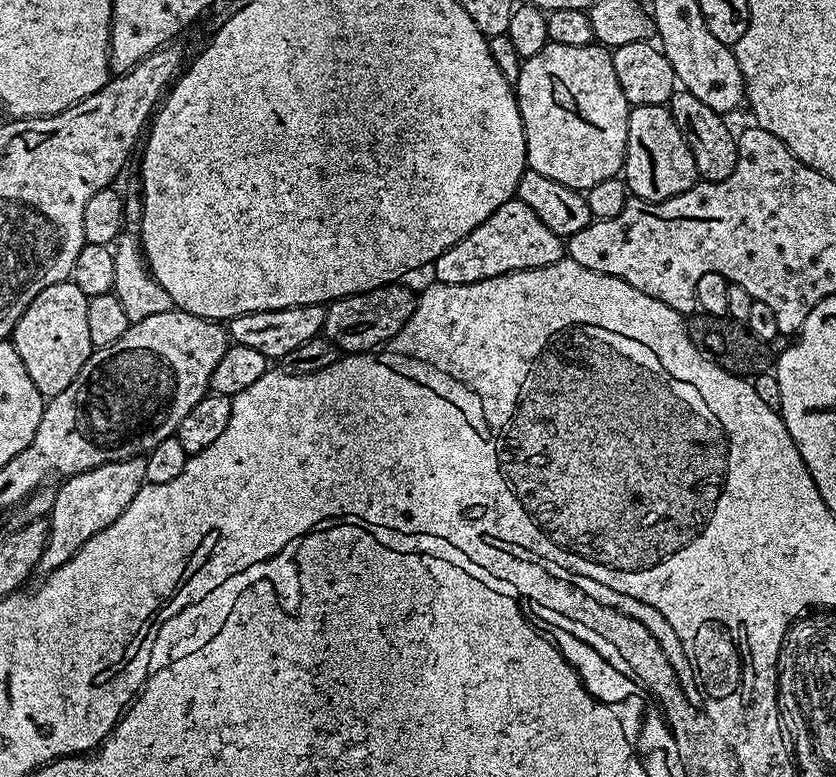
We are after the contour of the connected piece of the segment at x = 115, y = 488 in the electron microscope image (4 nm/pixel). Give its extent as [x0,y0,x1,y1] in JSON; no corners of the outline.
[38,460,146,574]

